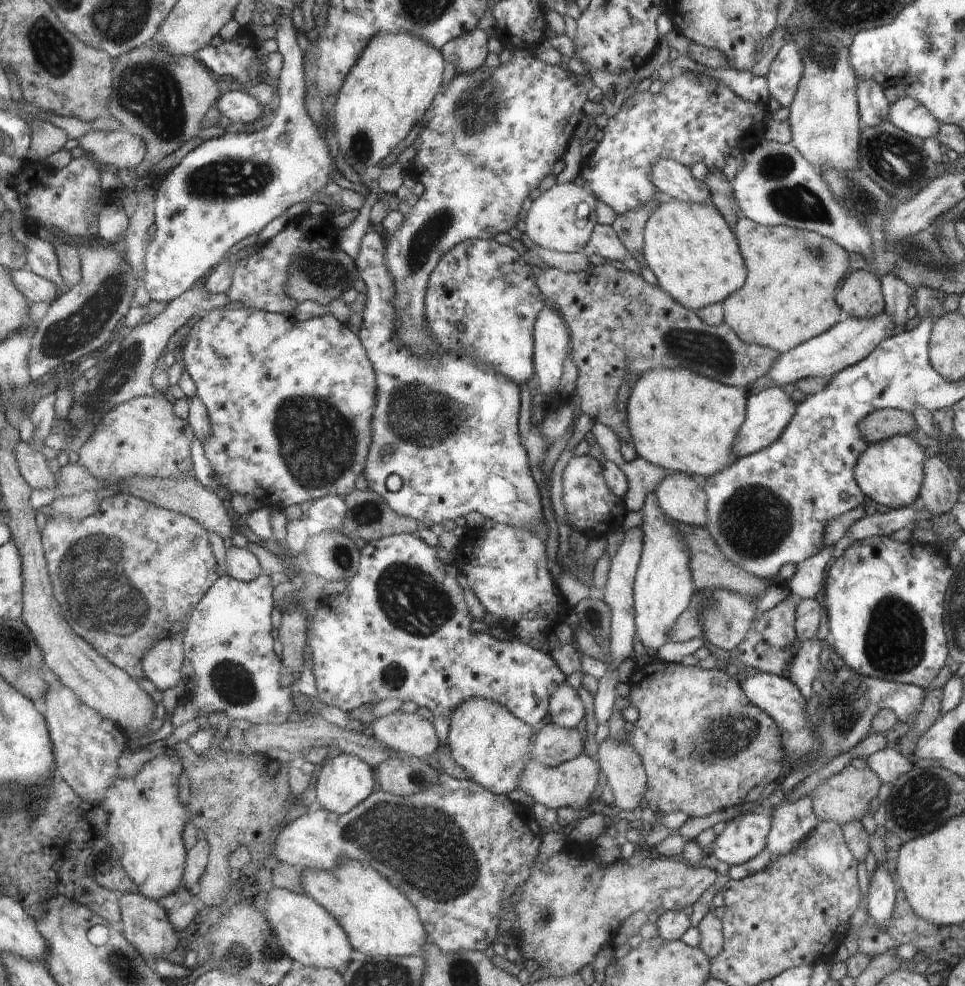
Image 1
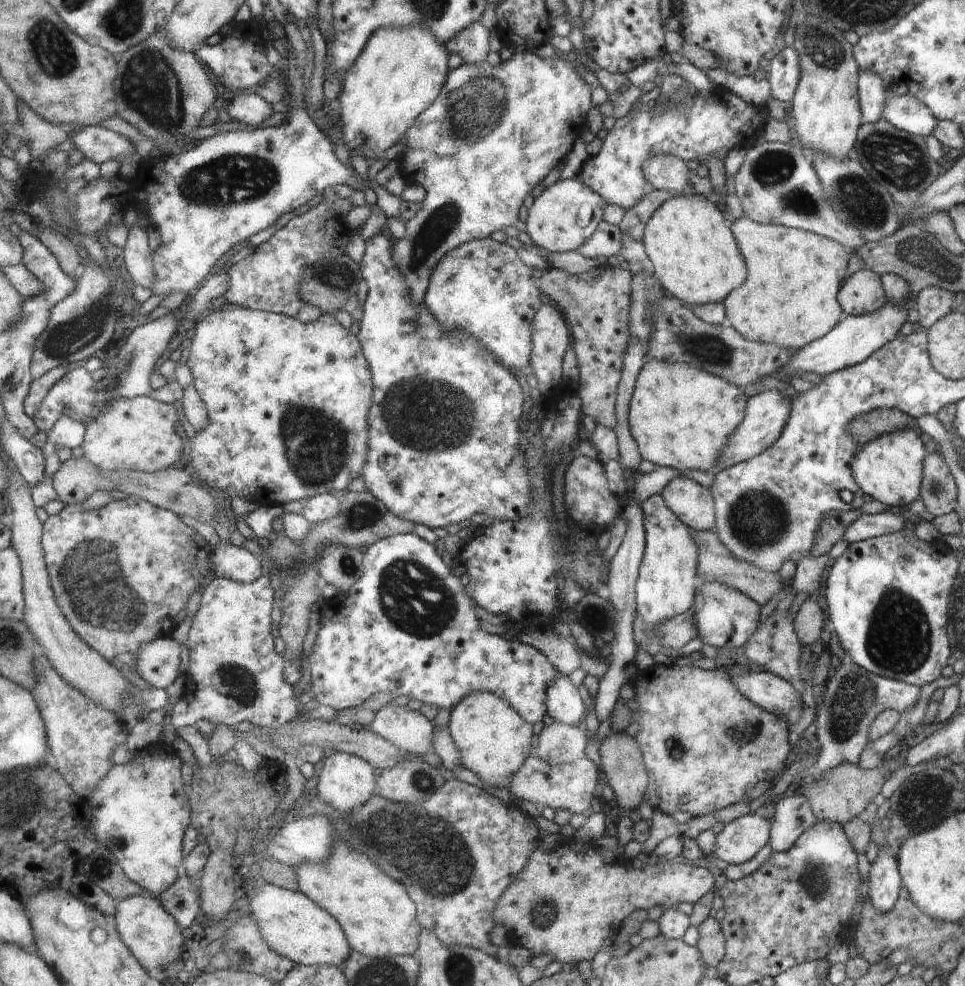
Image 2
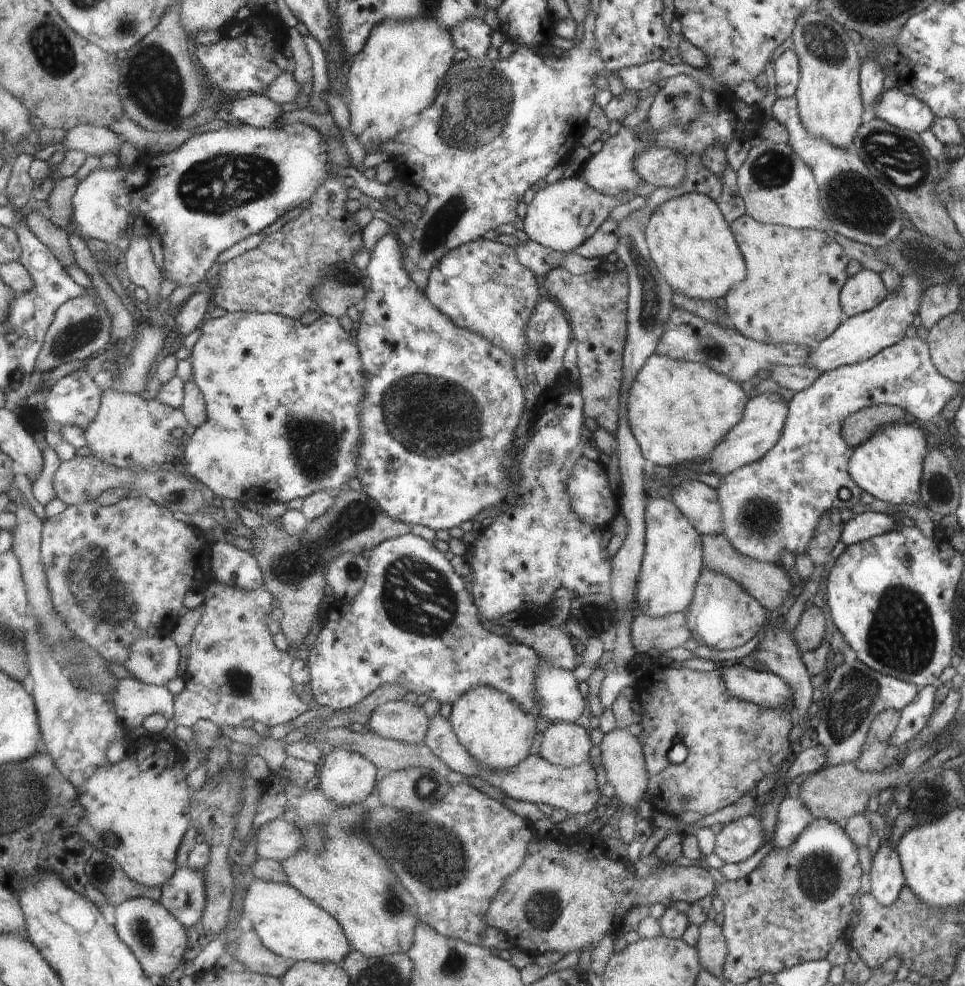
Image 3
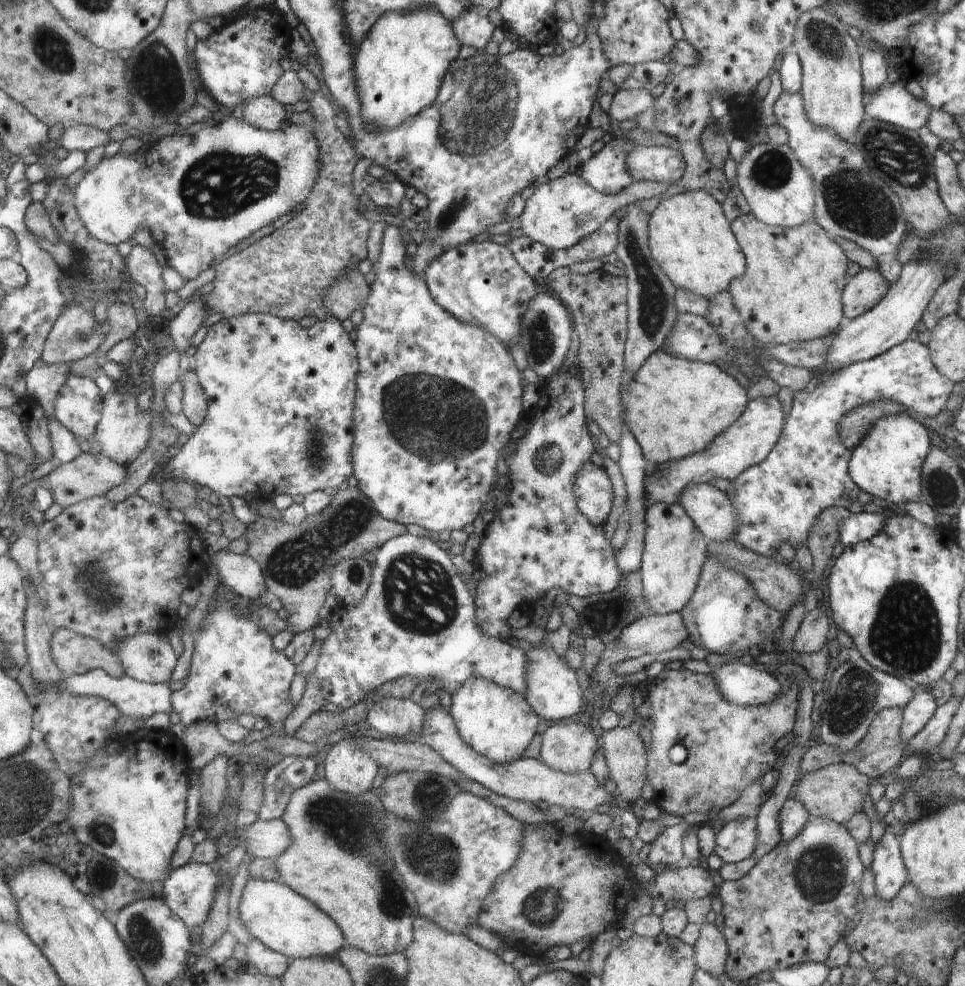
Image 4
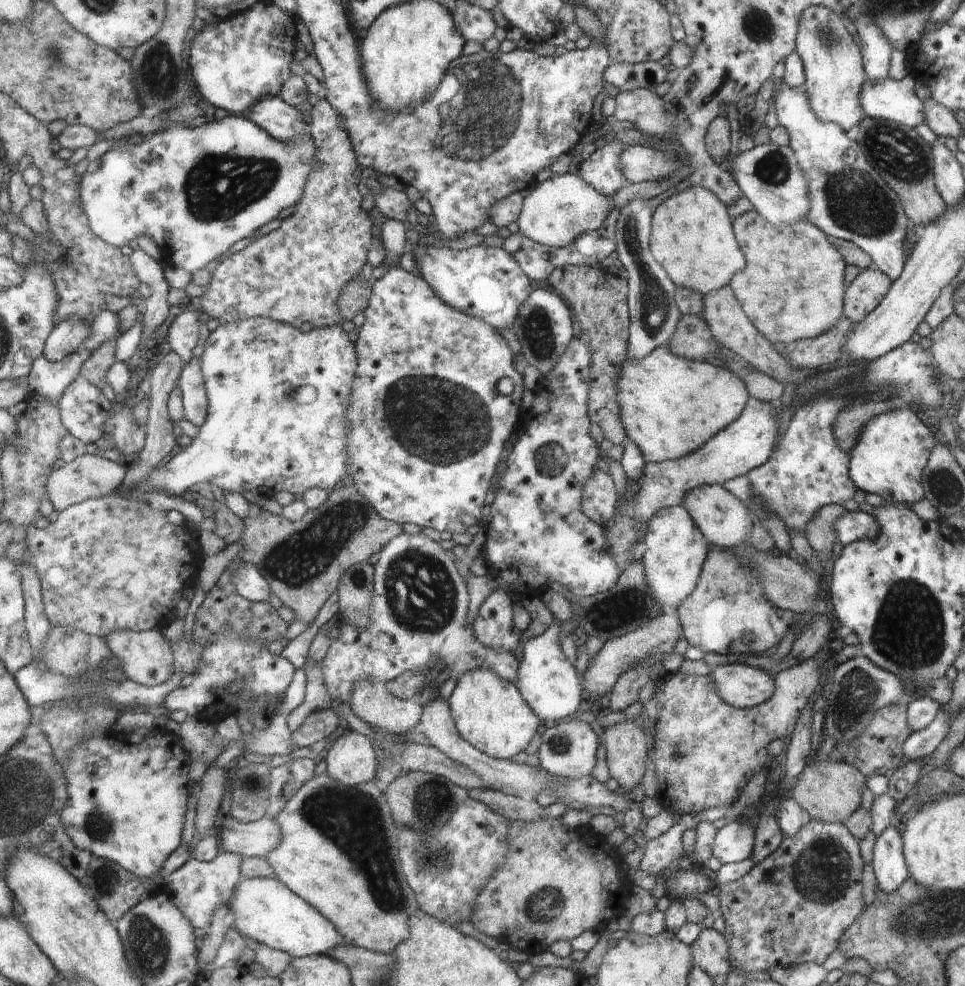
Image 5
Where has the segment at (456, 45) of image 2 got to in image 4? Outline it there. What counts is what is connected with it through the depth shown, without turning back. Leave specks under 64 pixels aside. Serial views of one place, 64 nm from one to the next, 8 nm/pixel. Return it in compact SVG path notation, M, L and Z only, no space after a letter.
M466 9L460 17L452 22L454 34L462 44L474 46L476 52L484 48L494 32L494 26L488 16L480 16L476 10Z

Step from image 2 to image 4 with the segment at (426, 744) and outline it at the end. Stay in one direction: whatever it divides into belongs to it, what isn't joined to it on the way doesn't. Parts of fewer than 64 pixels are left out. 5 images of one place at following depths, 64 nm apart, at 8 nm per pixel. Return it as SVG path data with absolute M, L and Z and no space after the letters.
M380 697L367 710L366 724L376 728L384 736L402 738L406 734L422 733L425 724L425 709L411 699Z

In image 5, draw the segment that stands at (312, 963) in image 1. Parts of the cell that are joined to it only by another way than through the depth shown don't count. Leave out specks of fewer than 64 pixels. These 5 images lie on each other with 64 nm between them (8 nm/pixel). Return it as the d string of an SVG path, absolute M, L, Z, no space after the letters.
M243 878L230 906L231 923L244 937L288 953L291 957L328 955L340 943L333 923L278 878Z

